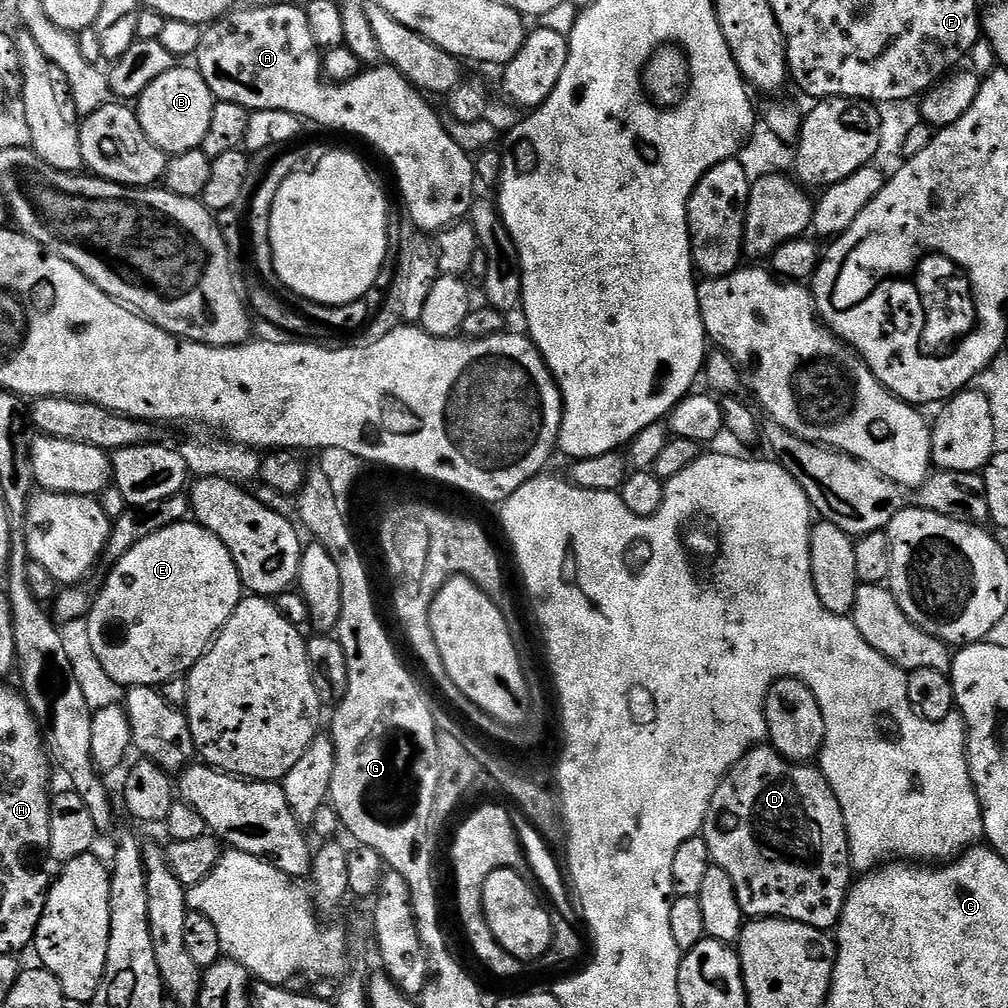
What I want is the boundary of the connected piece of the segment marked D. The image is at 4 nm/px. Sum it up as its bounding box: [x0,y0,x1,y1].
[702,746,854,930]

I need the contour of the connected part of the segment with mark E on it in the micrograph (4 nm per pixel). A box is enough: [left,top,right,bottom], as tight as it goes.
[86,522,242,688]

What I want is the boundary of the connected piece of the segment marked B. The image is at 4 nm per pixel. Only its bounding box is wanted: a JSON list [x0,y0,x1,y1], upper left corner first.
[134,66,216,157]

